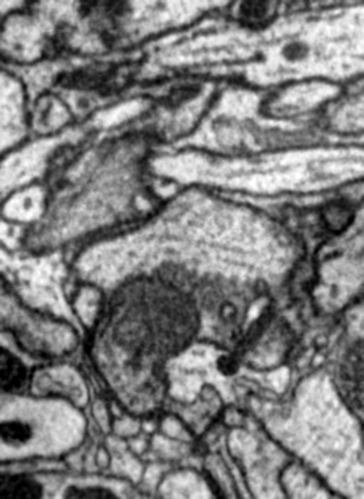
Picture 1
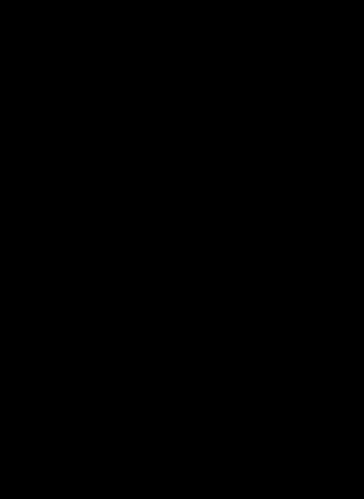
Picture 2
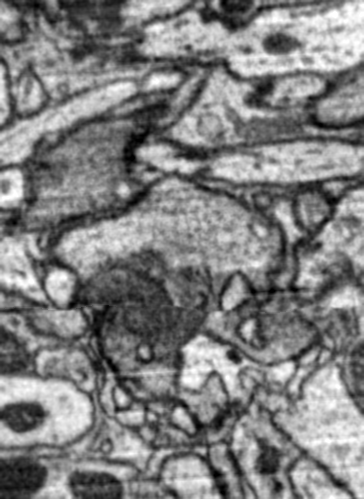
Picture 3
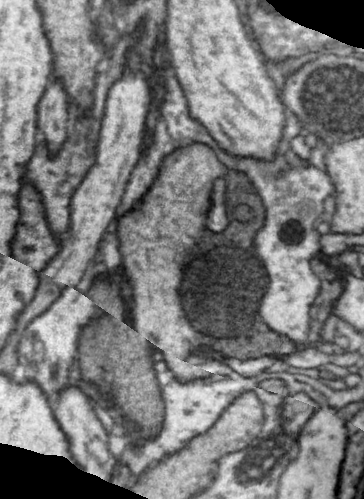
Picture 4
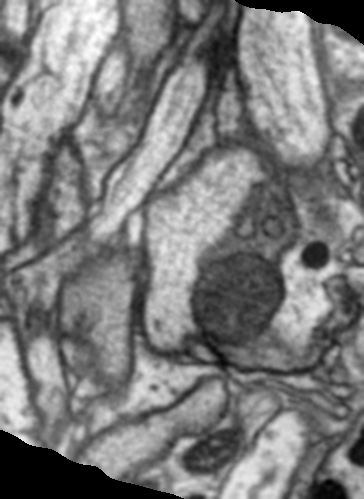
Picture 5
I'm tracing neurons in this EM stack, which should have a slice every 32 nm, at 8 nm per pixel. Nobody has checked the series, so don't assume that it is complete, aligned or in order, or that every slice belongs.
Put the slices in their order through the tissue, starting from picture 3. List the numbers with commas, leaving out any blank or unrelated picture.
3, 1, 5, 4

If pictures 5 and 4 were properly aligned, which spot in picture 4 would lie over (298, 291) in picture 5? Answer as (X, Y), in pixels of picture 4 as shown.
(282, 271)

